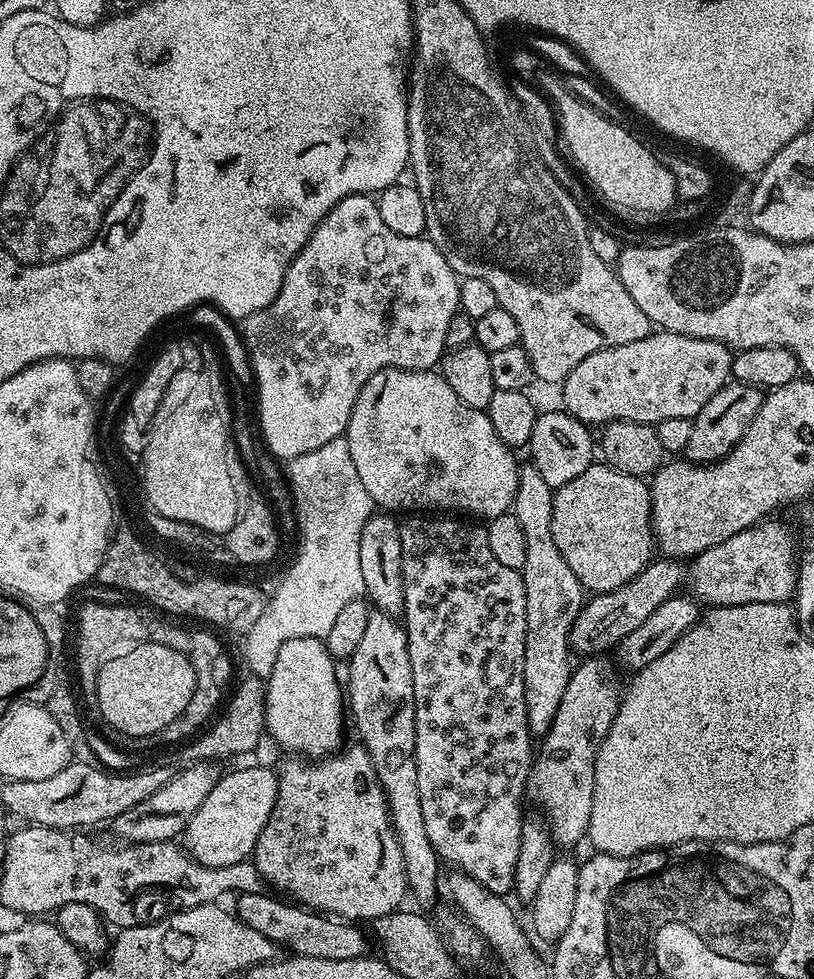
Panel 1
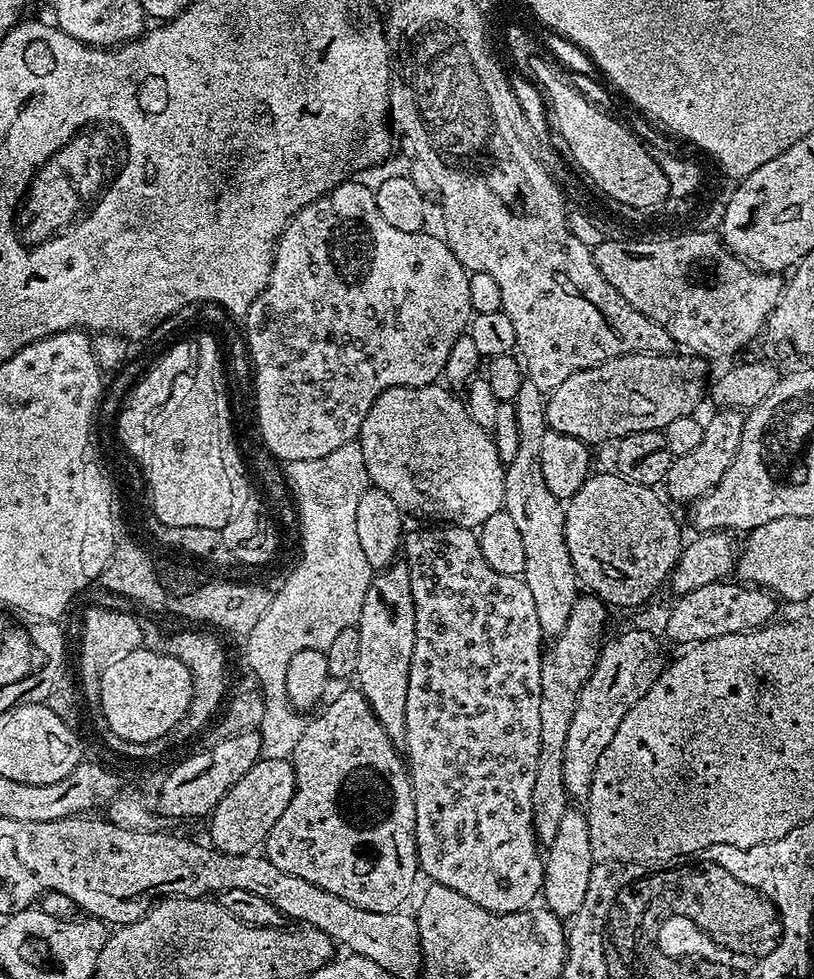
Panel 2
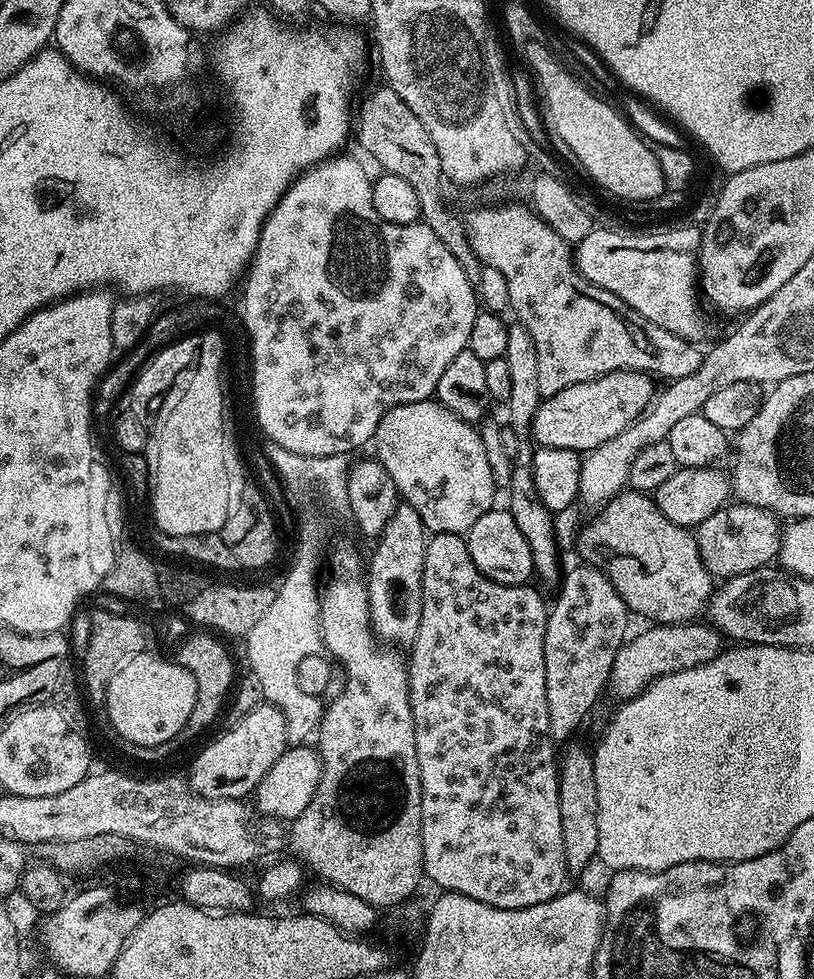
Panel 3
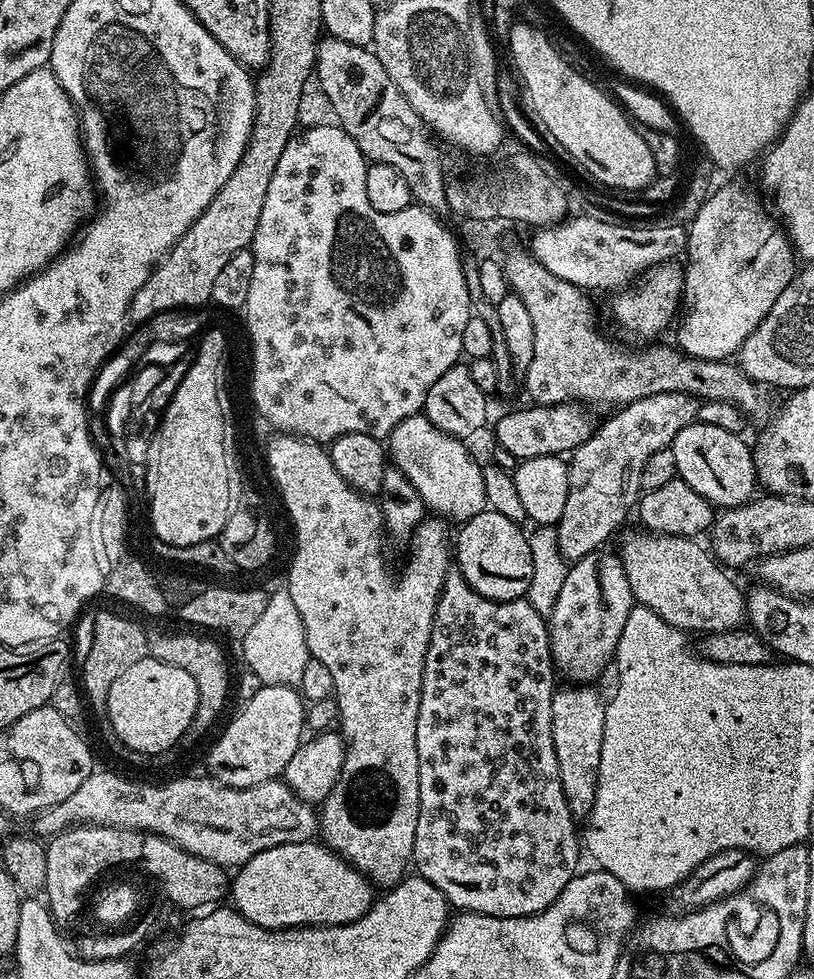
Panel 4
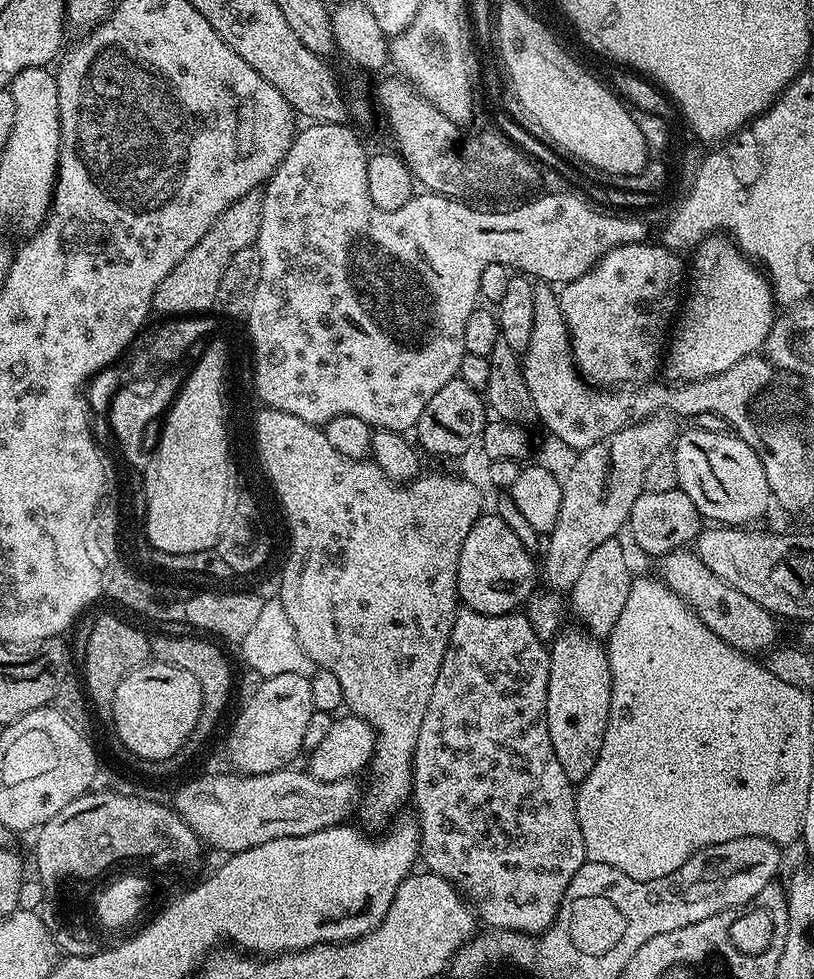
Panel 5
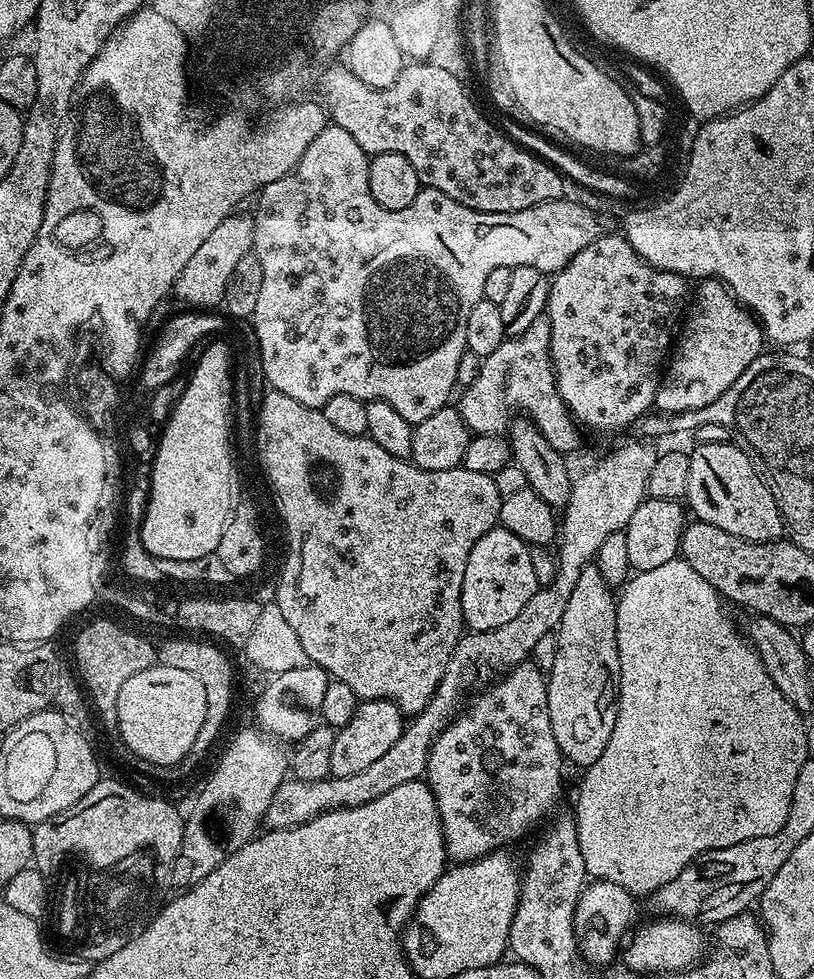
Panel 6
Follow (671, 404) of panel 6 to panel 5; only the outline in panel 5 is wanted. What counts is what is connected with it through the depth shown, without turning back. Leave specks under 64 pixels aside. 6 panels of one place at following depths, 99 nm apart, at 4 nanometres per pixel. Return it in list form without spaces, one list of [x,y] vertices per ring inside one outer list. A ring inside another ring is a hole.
[[[724,234],[705,235],[696,245],[694,255],[692,264],[690,260],[690,279],[686,284],[682,315],[675,321],[670,347],[666,352],[667,379],[672,382],[705,380],[730,370],[730,366],[734,366],[734,362],[742,362],[742,358],[757,355],[768,341],[773,319],[778,312],[767,275],[741,252],[735,240]]]

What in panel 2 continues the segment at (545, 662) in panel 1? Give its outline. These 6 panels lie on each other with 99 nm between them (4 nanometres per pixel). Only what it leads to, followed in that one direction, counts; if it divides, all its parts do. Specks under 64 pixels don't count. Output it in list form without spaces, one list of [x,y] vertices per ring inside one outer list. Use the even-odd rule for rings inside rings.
[[[525,378],[522,386],[518,386],[518,398],[514,403],[518,418],[518,450],[504,470],[503,511],[514,518],[514,526],[522,538],[522,551],[526,554],[523,577],[534,598],[538,626],[545,637],[554,638],[562,626],[566,626],[566,618],[578,595],[578,581],[574,562],[570,562],[570,550],[566,550],[564,504],[550,494],[546,478],[542,478],[542,437],[550,430],[544,413],[546,393]]]

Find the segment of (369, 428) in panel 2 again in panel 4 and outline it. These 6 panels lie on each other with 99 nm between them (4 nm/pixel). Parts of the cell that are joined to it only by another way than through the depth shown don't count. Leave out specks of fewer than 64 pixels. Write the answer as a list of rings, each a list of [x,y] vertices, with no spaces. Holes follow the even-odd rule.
[[[423,414],[406,418],[398,426],[394,426],[394,430],[386,437],[386,452],[391,463],[402,470],[402,474],[406,474],[406,478],[410,478],[414,490],[418,490],[418,494],[422,494],[425,509],[448,522],[453,522],[452,520],[463,522],[474,518],[474,514],[485,511],[488,503],[486,486],[483,485],[482,464],[472,457],[471,450],[464,444],[467,443],[461,437],[451,436],[438,430],[438,426],[434,426],[434,422],[430,422],[428,417]]]

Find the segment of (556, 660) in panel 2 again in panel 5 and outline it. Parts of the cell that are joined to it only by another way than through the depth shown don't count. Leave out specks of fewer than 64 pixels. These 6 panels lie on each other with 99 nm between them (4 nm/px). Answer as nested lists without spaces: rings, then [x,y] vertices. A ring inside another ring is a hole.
[[[613,538],[602,542],[586,558],[586,567],[578,582],[574,582],[570,599],[572,612],[577,616],[579,623],[597,638],[607,638],[618,622],[618,614],[626,610],[626,598],[630,598],[630,586],[634,579],[632,568],[628,565],[628,556],[619,544],[619,539]]]

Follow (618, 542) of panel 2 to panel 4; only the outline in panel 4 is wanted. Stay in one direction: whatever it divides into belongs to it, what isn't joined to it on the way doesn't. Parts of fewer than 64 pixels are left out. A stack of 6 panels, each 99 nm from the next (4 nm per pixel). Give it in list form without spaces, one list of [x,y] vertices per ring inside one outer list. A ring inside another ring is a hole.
[[[647,530],[632,532],[618,547],[618,555],[630,578],[632,599],[637,605],[654,610],[670,622],[673,630],[685,634],[725,632],[739,628],[746,620],[746,596],[727,576],[707,547],[687,536],[657,536]]]

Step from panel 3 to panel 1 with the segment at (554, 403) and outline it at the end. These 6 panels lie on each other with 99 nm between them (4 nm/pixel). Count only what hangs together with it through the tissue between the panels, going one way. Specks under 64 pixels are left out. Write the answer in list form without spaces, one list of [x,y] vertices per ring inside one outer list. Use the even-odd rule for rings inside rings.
[[[653,330],[638,342],[582,358],[562,381],[562,408],[589,426],[603,426],[612,420],[653,426],[666,422],[666,418],[691,420],[723,384],[729,383],[733,357],[733,349],[722,342]]]

